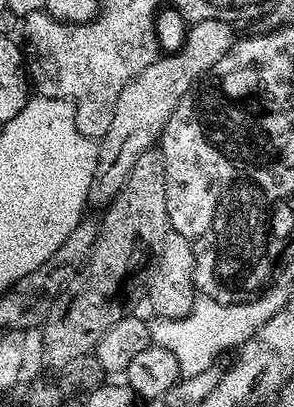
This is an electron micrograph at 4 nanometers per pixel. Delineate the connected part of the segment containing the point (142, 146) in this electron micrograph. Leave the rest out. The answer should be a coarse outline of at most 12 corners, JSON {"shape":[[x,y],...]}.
{"shape":[[200,20],[120,91],[91,205],[109,205],[172,110],[228,54],[235,25]]}

